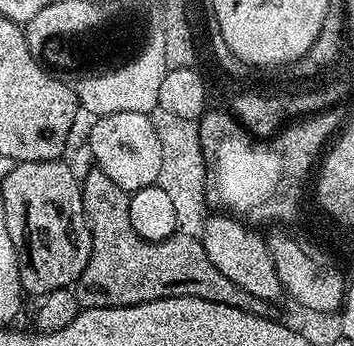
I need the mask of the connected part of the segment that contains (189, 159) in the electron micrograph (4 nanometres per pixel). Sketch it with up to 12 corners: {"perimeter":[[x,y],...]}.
{"perimeter":[[151,114],[162,143],[158,184],[182,235],[210,216],[200,125]]}

